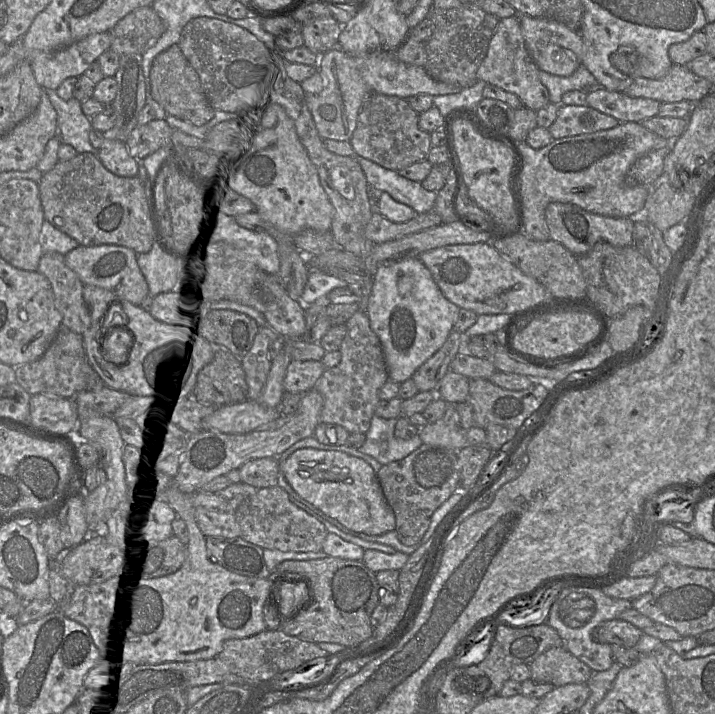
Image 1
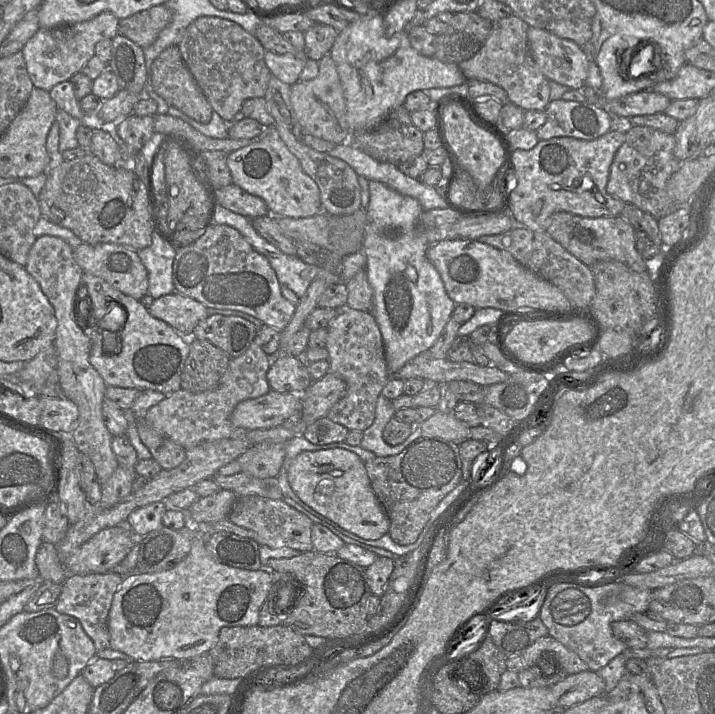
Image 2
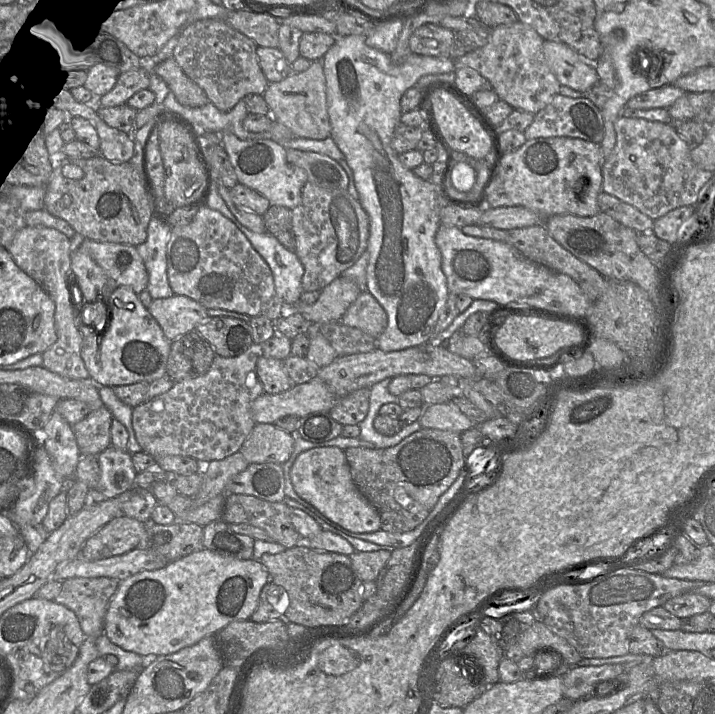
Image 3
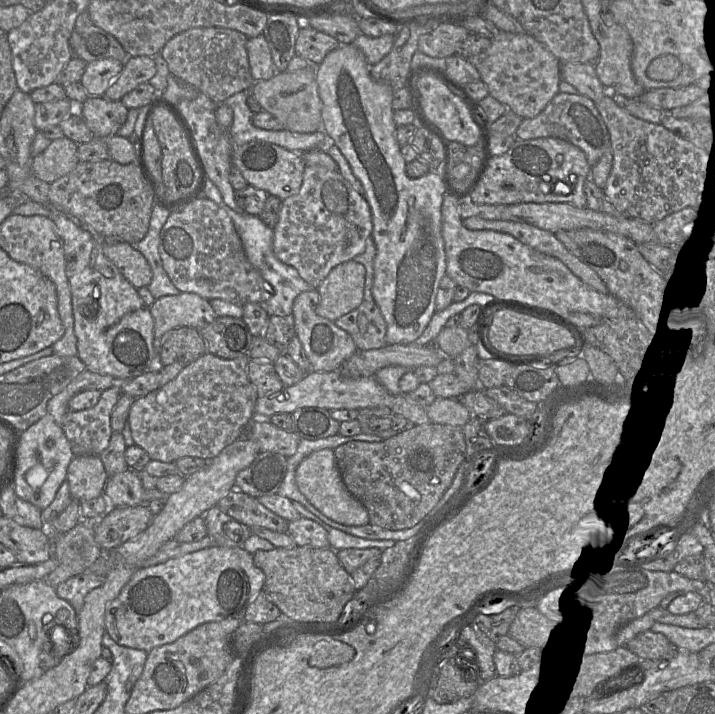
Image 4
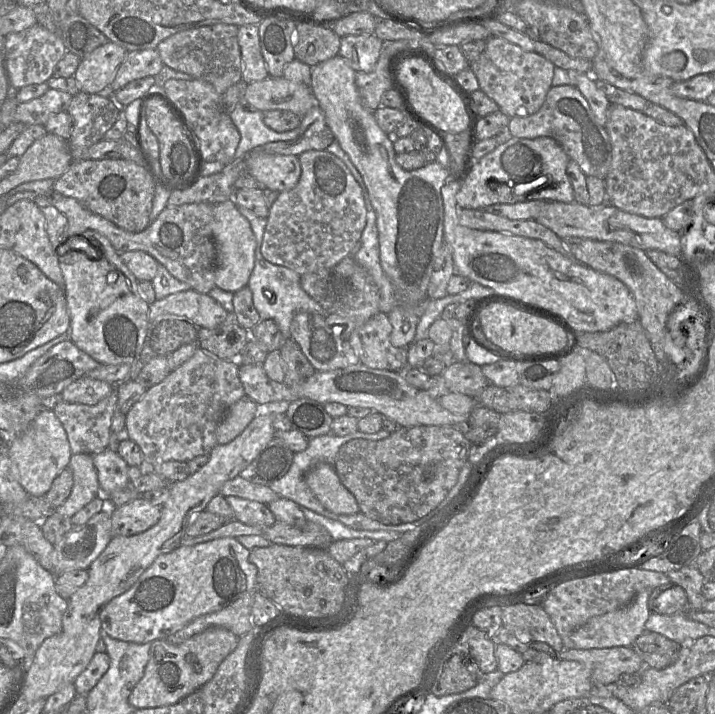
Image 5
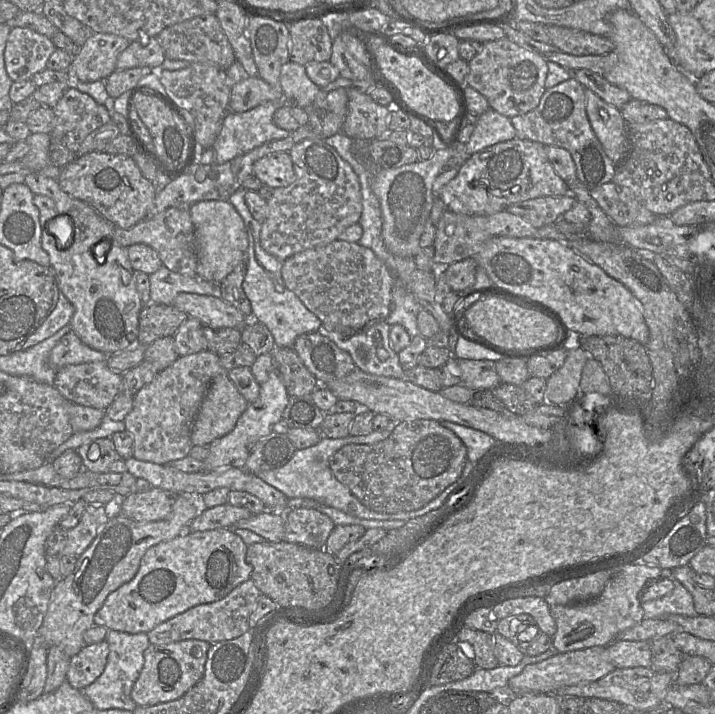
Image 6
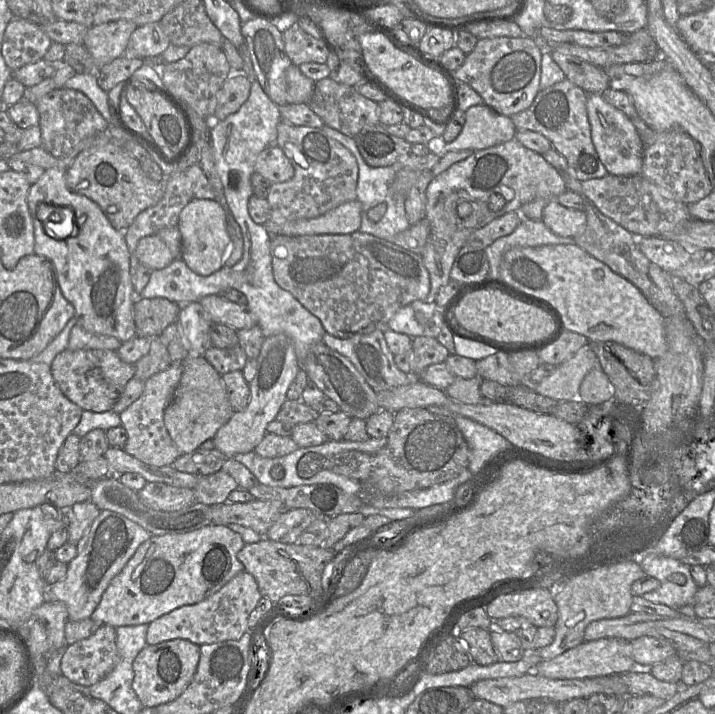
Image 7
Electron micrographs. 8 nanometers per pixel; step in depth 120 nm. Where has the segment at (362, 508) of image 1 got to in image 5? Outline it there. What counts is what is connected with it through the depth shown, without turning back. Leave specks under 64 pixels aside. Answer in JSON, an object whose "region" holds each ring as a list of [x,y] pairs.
{"region":[[[332,464],[315,465],[306,475],[306,482],[326,509],[342,515],[360,512],[355,496],[341,483]]]}

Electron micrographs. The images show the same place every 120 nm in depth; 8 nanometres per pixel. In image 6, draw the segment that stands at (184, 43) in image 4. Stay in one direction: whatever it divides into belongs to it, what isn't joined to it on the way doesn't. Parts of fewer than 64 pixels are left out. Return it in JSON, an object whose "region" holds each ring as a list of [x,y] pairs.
{"region":[[[215,14],[201,15],[163,29],[157,36],[165,58],[217,66],[225,72],[236,61],[235,53]]]}

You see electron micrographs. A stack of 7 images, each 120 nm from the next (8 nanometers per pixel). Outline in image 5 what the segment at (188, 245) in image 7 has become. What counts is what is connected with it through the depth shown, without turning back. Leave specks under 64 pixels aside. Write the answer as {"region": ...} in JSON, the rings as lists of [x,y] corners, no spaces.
{"region":[[[233,199],[213,206],[213,239],[217,253],[215,285],[222,290],[235,293],[248,286],[255,264],[256,238],[249,221],[238,211]]]}

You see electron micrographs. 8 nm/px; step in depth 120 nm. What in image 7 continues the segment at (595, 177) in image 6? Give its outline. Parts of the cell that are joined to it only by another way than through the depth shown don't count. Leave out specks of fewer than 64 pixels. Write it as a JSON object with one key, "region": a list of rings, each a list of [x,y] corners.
{"region":[[[565,79],[540,90],[528,109],[511,116],[516,131],[529,130],[546,137],[552,143],[552,147],[566,158],[568,167],[581,182],[602,178],[608,174],[592,142],[586,109],[587,95],[583,89]]]}

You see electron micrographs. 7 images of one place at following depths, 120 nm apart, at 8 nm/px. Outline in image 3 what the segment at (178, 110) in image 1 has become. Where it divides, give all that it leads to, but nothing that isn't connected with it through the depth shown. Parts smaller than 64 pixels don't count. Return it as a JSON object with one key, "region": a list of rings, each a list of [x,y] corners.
{"region":[[[173,57],[159,63],[156,73],[181,105],[197,108],[210,102],[205,92],[184,73]]]}

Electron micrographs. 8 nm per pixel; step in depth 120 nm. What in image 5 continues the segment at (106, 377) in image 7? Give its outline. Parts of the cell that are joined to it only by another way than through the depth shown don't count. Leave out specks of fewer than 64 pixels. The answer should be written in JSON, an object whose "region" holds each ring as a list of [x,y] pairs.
{"region":[[[83,376],[68,386],[60,394],[61,400],[68,403],[96,405],[115,389],[114,384]]]}

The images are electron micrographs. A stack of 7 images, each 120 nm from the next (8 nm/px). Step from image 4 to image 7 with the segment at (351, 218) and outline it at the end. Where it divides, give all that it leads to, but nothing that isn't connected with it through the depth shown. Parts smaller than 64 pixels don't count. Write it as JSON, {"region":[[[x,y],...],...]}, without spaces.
{"region":[[[281,120],[277,132],[276,144],[291,161],[295,174],[287,182],[271,185],[267,197],[269,220],[282,224],[289,220],[316,218],[357,199],[358,165],[347,148],[318,128],[295,126]]]}

